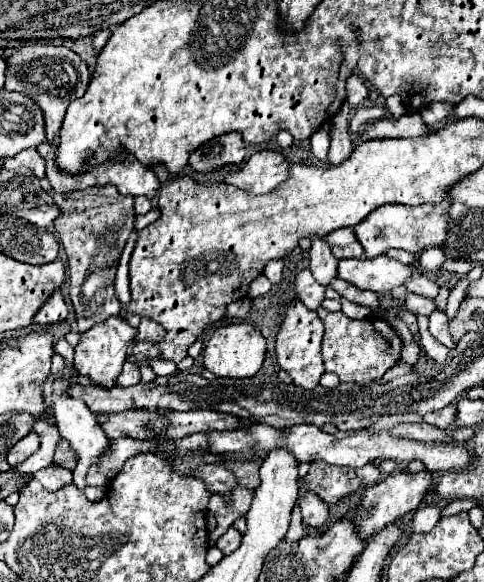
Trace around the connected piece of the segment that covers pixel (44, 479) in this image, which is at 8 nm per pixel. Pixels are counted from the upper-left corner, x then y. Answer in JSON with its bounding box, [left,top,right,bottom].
[30,465,73,491]

